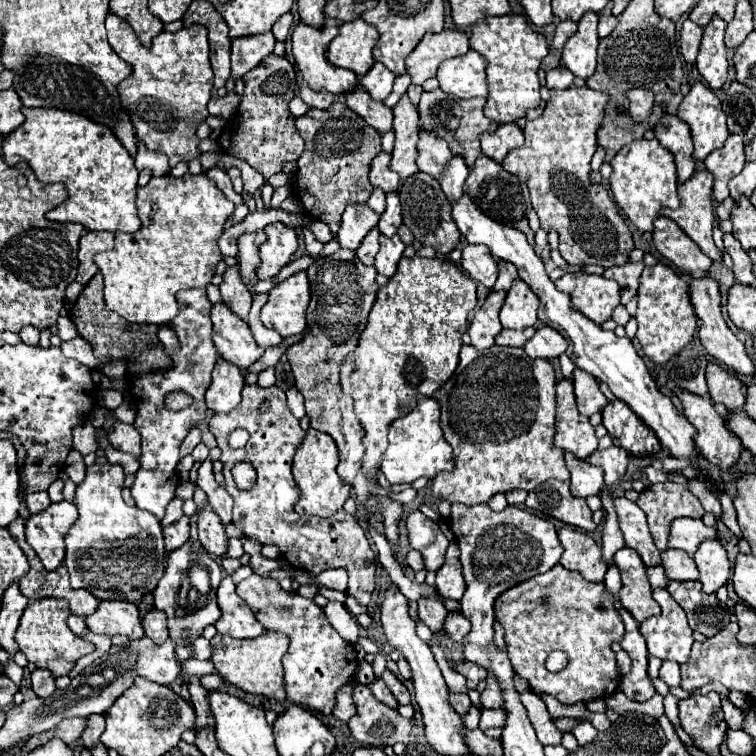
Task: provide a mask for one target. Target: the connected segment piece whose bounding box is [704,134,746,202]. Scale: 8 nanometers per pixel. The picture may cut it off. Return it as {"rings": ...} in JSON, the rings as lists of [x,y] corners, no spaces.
{"rings":[[[730,134],[724,148],[714,150],[704,160],[706,170],[714,176],[714,198],[716,202],[724,202],[728,192],[728,182],[742,172],[744,168],[744,138],[742,134]]]}

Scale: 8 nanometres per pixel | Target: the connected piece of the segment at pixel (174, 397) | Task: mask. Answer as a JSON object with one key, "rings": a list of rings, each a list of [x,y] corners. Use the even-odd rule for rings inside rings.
{"rings":[[[172,392],[172,394],[168,394],[168,398],[166,398],[166,406],[168,406],[170,410],[184,408],[184,406],[188,406],[190,402],[192,402],[192,398],[188,398],[188,394],[180,394],[180,392]]]}

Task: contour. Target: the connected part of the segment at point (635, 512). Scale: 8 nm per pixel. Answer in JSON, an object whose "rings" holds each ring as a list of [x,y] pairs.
{"rings":[[[614,498],[614,508],[618,514],[618,524],[624,534],[624,542],[628,548],[634,548],[642,562],[646,566],[660,566],[660,552],[656,550],[648,524],[646,524],[646,514],[628,498]]]}

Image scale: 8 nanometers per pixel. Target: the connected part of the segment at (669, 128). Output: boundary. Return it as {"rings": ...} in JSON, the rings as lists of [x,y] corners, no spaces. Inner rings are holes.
{"rings":[[[666,114],[656,124],[654,134],[658,142],[662,142],[674,154],[678,182],[684,184],[694,174],[694,168],[696,168],[694,158],[692,158],[692,136],[690,136],[688,126],[684,126],[680,118]]]}

